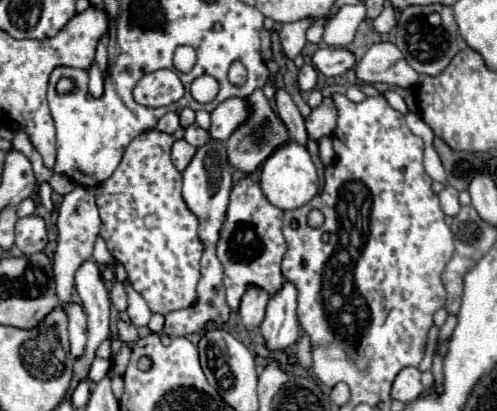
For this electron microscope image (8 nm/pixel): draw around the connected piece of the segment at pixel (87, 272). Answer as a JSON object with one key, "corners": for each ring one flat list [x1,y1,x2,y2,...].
{"corners":[[86,260,76,270,74,278,76,278,76,290,82,300,82,308,88,316,88,344,86,344,84,356,74,362,76,376,72,380,72,388,78,384,78,380,86,378,98,344,106,340,110,332,108,328,110,298,99,265,94,260]]}

